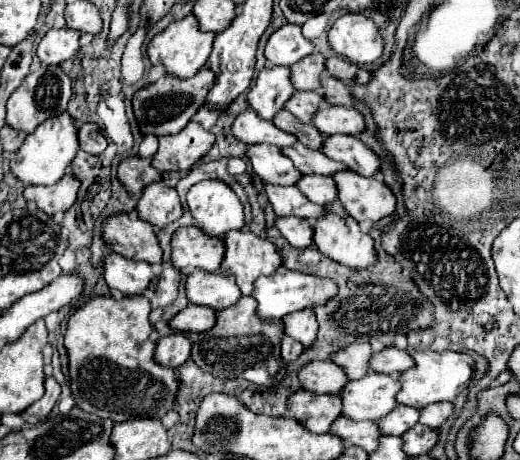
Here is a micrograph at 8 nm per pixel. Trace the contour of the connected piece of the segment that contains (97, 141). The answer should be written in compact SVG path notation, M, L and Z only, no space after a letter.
M81 123L77 129L77 139L79 139L79 147L93 155L103 153L107 147L107 139L97 123Z

